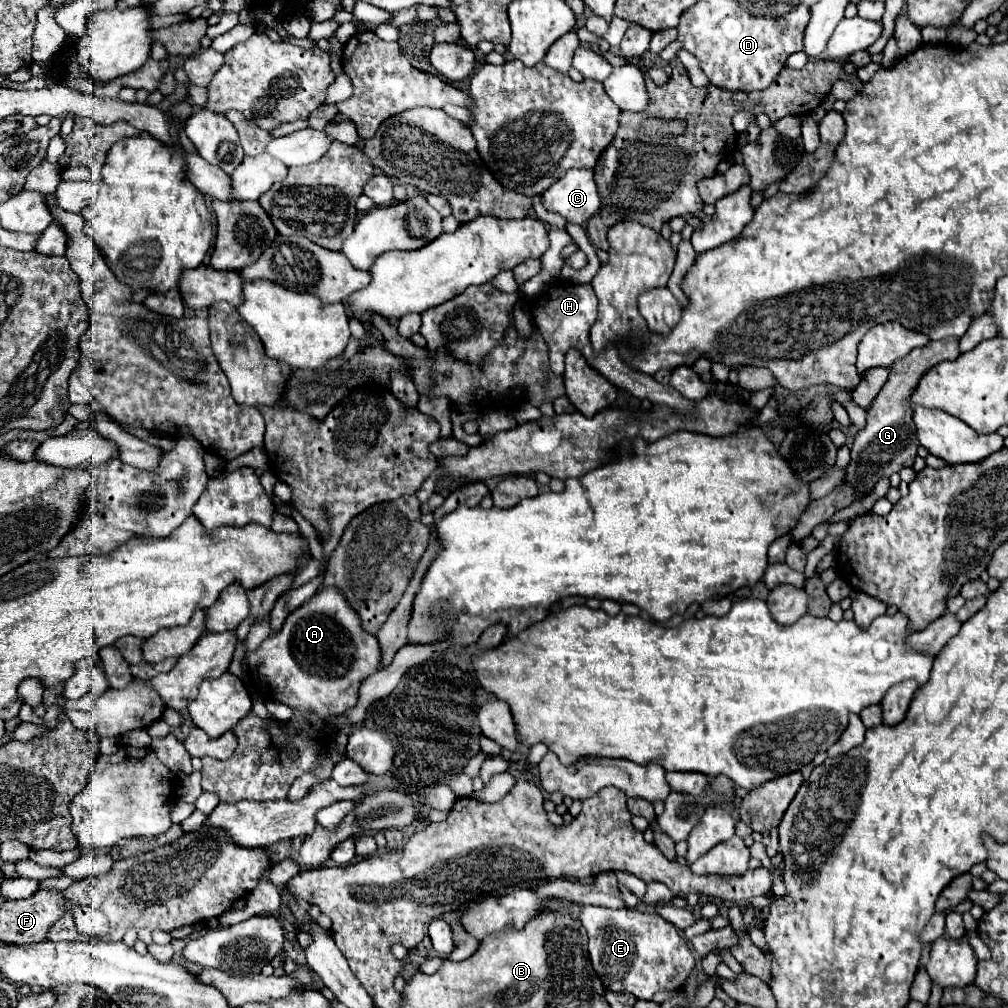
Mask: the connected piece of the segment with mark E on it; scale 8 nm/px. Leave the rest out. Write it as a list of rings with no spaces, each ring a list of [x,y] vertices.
[[[582,906],[580,922],[586,928],[588,938],[590,938],[588,952],[590,952],[592,968],[596,970],[604,988],[610,992],[628,992],[640,1000],[652,1000],[652,996],[660,990],[682,988],[694,972],[694,956],[688,948],[688,942],[680,938],[680,932],[672,924],[658,918],[658,914],[640,912],[634,908],[612,910],[612,908],[604,908],[604,906]]]

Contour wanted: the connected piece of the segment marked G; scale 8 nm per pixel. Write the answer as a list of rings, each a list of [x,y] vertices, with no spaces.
[[[944,338],[928,342],[926,346],[912,350],[906,358],[894,362],[886,386],[880,390],[878,398],[874,398],[874,402],[868,408],[866,428],[860,430],[854,440],[846,482],[856,484],[858,490],[862,492],[864,488],[874,488],[882,476],[890,476],[894,472],[900,472],[902,468],[912,468],[918,450],[918,440],[916,440],[916,426],[912,422],[912,410],[908,404],[910,398],[908,394],[916,388],[924,372],[928,372],[938,362],[956,360],[958,356],[960,356],[958,338]]]

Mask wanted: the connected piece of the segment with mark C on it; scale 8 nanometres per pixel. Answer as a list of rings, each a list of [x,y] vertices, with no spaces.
[[[594,168],[568,170],[542,194],[542,204],[546,210],[560,212],[572,224],[584,224],[600,208]]]

